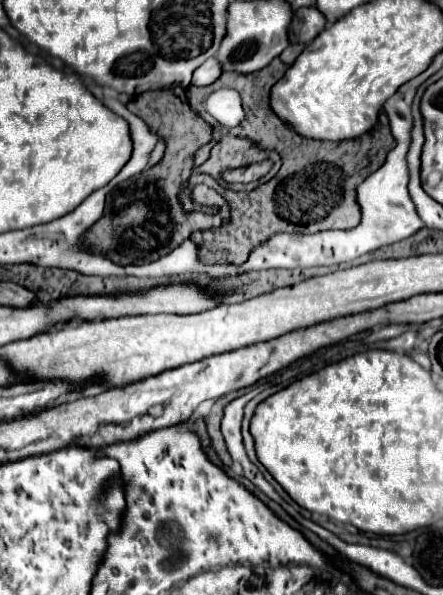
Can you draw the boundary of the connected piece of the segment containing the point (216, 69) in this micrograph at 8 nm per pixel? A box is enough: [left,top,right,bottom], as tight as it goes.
[192,59,222,87]

